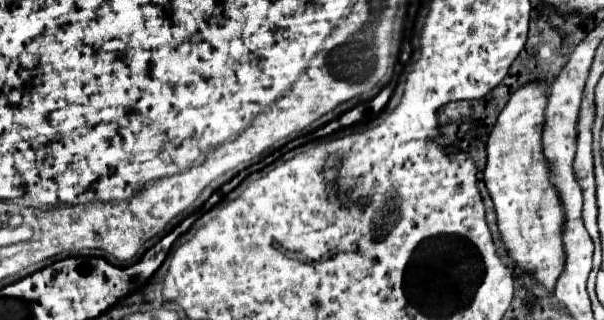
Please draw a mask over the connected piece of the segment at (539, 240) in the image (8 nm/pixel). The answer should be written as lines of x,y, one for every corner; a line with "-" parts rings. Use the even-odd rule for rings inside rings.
527,83
515,91
501,111
489,141
485,185
495,203
497,223
513,261
529,271
547,291
553,291
563,273
563,223
565,213
555,187
549,181
549,161
543,157
541,133
547,107
547,83

